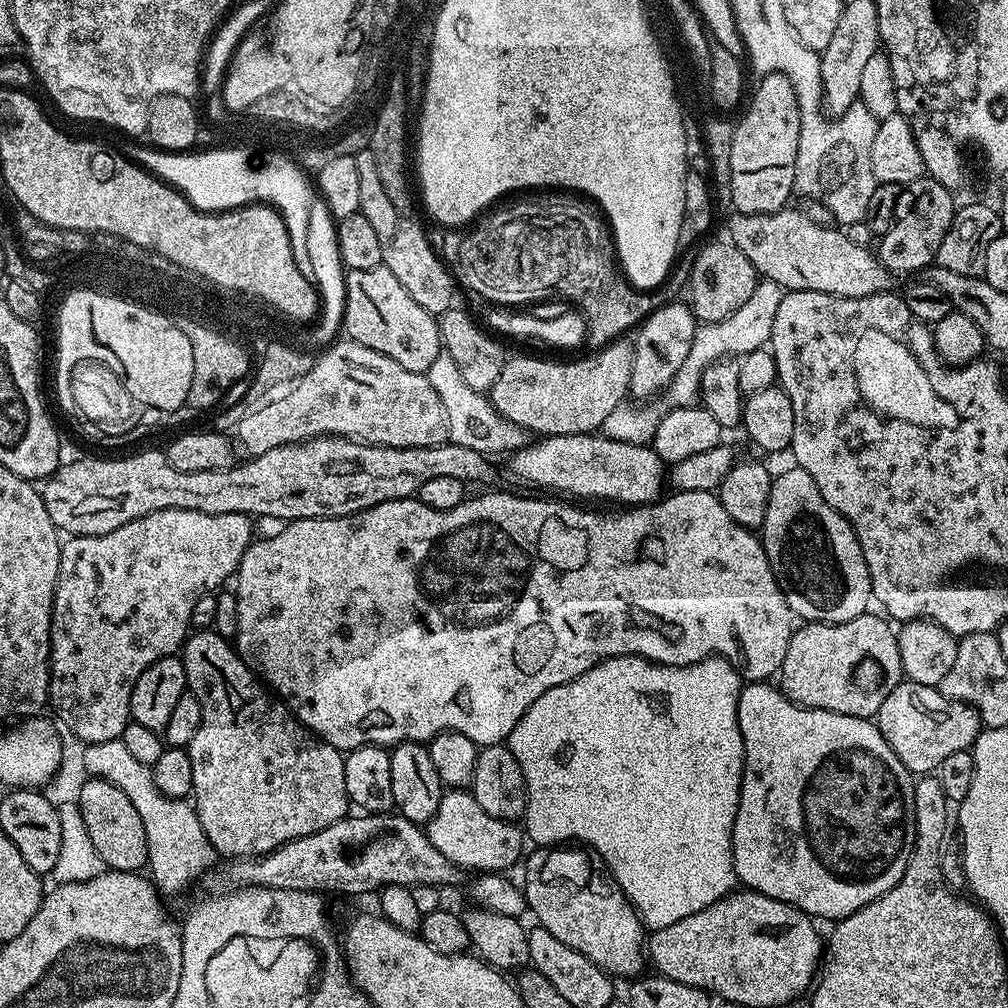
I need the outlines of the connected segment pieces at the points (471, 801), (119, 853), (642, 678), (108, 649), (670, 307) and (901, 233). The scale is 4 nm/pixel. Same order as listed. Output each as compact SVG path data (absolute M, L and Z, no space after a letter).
M468 790L445 791L434 818L426 825L428 838L442 854L453 858L460 856L516 856L526 845L526 836L516 822L490 818Z
M89 777L82 787L77 804L86 830L89 831L90 842L109 871L137 872L147 865L149 844L146 828L133 800L120 787L104 779Z
M611 656L608 660L602 661L601 664L595 664L593 668L586 670L586 674L582 674L562 686L554 686L550 690L546 690L546 694L542 694L542 698L538 698L538 702L534 702L530 706L530 710L526 710L526 714L522 714L518 726L514 726L514 730L508 735L506 741L506 747L514 754L514 758L518 758L518 766L522 766L522 778L526 778L526 786L528 787L528 808L524 812L522 821L522 828L527 839L531 843L533 840L536 844L548 844L544 846L560 846L565 842L579 842L581 845L587 846L603 860L605 868L616 879L616 885L626 894L628 901L636 907L640 919L652 930L674 926L674 922L682 922L682 918L686 918L690 914L698 914L698 910L706 910L706 906L710 906L728 895L738 884L734 870L734 858L732 857L732 827L734 826L734 818L738 814L740 783L744 773L744 747L742 746L742 734L738 730L738 714L736 713L736 703L740 697L741 687L742 677L736 665L722 659L721 656L706 656L696 664L687 664L686 666L656 664L653 660L643 660L641 656Z
M167 508L126 522L126 526L118 526L118 530L110 530L110 534L73 536L61 543L58 582L52 607L52 633L50 634L52 677L48 683L48 702L51 711L54 710L60 715L61 721L59 720L59 723L65 729L72 731L85 744L101 744L102 742L111 744L119 741L122 730L126 730L126 726L132 720L130 698L134 694L134 686L138 682L138 678L142 678L144 671L154 662L167 656L175 656L183 649L184 642L190 635L192 615L198 598L213 595L217 590L223 589L227 585L224 584L227 580L229 583L235 577L236 570L240 567L242 554L246 554L246 550L254 539L252 524L254 524L253 517L242 514L202 514L198 510Z
M673 302L663 304L658 310L654 310L644 319L644 323L635 329L636 340L631 343L634 366L630 374L628 391L637 401L644 402L649 398L656 398L652 396L658 395L659 392L661 395L667 389L674 374L682 370L686 354L690 354L690 346L694 342L697 327L698 321L691 307L684 302Z
M927 174L906 185L908 209L905 212L903 209L897 215L890 230L878 240L880 264L887 272L897 277L906 272L923 273L935 261L938 246L942 246L942 238L946 238L946 230L950 230L950 222L958 207L957 201L952 201L952 196L953 189L942 186L942 182Z

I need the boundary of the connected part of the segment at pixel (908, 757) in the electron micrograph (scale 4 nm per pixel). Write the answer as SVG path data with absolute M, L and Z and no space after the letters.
M909 679L894 686L894 690L886 694L886 702L882 702L882 706L876 712L874 723L880 728L882 738L886 738L894 754L898 754L902 766L906 766L913 774L935 773L938 762L942 762L942 758L969 751L982 731L980 715L972 705L964 704L961 700L951 700L949 696L941 694L939 687L922 686Z

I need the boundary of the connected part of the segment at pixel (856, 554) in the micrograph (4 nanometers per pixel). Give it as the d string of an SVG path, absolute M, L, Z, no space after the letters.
M789 466L773 479L762 543L793 617L804 622L841 624L869 611L872 583L852 524L818 494L818 486L806 470Z

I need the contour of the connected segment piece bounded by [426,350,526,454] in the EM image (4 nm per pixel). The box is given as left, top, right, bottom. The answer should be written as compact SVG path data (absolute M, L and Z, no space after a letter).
M441 351L438 358L428 367L426 373L430 386L442 398L442 407L446 409L446 422L448 423L448 439L456 441L462 446L470 446L470 450L478 450L485 454L492 452L505 452L511 454L518 448L524 447L526 433L516 424L511 424L505 416L499 416L491 399L483 392L469 392L466 382L462 382L462 374L458 374L458 366L454 366L454 358Z

